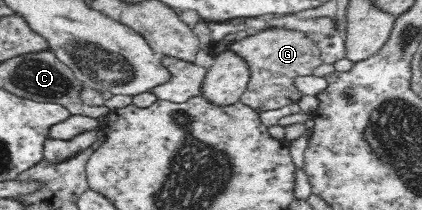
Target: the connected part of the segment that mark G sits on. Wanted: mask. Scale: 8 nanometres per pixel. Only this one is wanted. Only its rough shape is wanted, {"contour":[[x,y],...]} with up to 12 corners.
{"contour":[[262,29],[230,49],[250,64],[239,101],[259,114],[297,103],[293,79],[323,62],[310,35]]}

